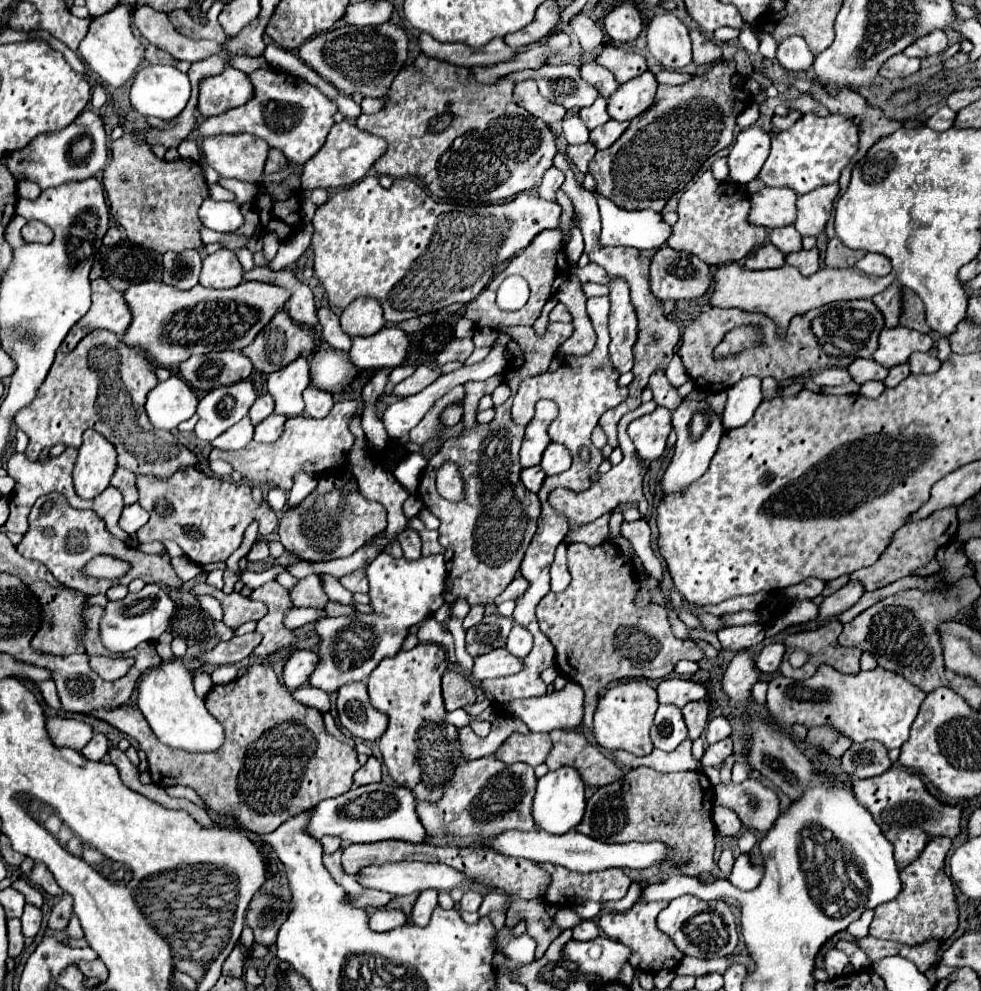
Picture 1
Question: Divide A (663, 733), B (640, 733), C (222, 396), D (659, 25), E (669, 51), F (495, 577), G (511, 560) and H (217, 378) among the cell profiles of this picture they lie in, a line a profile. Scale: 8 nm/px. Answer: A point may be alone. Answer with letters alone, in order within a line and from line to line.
A
B
C
D E
F G
H

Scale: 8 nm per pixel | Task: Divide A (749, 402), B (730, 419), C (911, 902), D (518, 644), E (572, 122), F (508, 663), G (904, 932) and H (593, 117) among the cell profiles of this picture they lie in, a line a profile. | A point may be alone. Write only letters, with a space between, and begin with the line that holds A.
A B
C G
D
E
F
H

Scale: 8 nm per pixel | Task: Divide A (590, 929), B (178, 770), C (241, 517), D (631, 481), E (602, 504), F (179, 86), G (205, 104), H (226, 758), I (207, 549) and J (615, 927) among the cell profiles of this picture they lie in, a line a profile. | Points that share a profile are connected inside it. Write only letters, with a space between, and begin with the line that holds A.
A
B H
C I
D E
F
G
J

